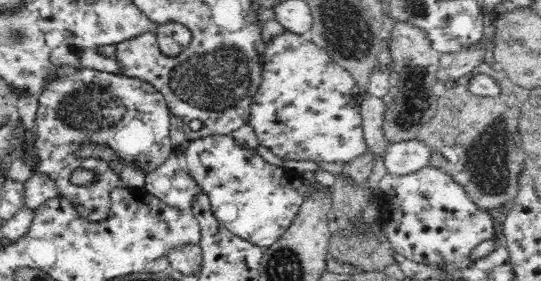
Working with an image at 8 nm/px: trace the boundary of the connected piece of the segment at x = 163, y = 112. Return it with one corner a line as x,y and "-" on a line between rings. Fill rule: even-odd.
76,68
67,76
46,83
39,94
38,101
39,108
35,117
37,138
32,143
32,153
35,156
34,172
44,173
52,178
52,181
56,182
60,196
66,197
76,211
90,221
104,220
111,207
110,191
114,187
128,186
112,171
112,167
108,167
106,161
94,158
80,159
80,156
77,156
77,150
84,143
108,145
114,149
116,156
121,158
121,162
134,164
137,168
144,170
144,174
162,166
174,150
168,136
172,116
166,99
154,86
139,78
130,78
119,73
102,72
90,68
-
79,168
96,172
97,180
88,186
70,183
72,172

